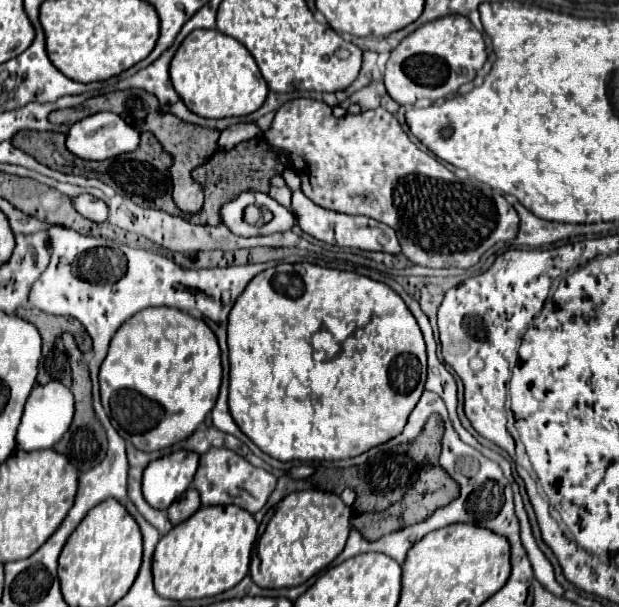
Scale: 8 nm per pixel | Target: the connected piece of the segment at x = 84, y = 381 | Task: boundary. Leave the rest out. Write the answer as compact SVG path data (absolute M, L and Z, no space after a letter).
M63 333L61 339L63 339L63 345L65 345L65 351L69 355L69 365L71 365L71 375L73 375L71 391L75 395L75 415L73 415L73 423L71 423L69 431L63 435L63 439L59 443L53 445L53 449L63 453L71 461L71 465L81 473L85 469L91 469L99 461L103 461L105 451L107 451L107 437L105 437L103 425L99 423L99 419L93 413L93 405L91 405L91 379L89 379L87 363L83 359L81 351L77 349L75 339L73 339L71 333Z

